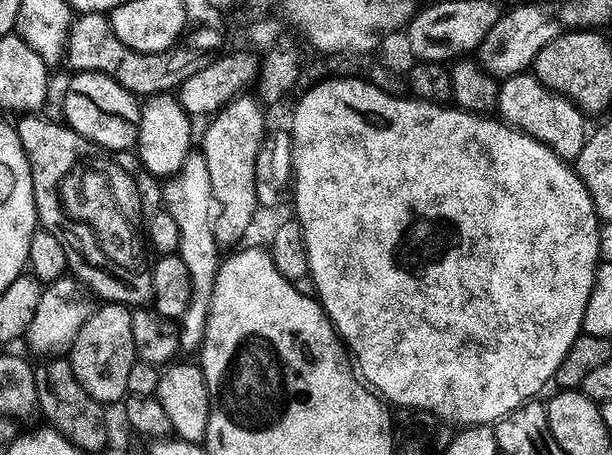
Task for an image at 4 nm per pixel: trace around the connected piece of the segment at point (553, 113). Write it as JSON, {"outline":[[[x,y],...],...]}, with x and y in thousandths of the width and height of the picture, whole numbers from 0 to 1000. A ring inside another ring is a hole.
{"outline":[[[869,160],[835,165],[830,174],[817,176],[809,244],[832,277],[859,288],[874,310],[894,319],[925,354],[941,354],[959,303],[958,255],[949,237],[925,209],[915,209],[912,200],[882,182]]]}

